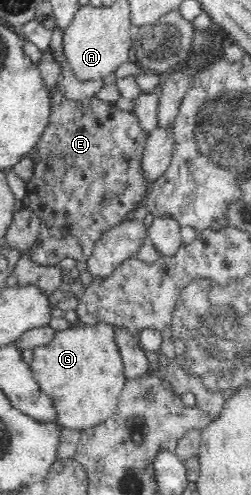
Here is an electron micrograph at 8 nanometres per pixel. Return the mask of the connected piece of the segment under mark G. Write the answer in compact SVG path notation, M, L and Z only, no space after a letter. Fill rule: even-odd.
M104 322L71 326L56 331L47 344L32 350L30 366L36 382L53 402L63 428L80 431L102 428L116 414L119 396L127 383L115 328Z

